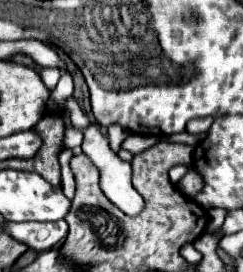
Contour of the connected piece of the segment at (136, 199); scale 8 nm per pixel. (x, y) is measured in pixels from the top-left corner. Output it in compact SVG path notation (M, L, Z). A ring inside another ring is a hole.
M74 97L69 98L65 103L66 110L70 112L71 124L76 128L86 127L84 131L84 143L82 143L82 151L92 159L92 163L98 167L100 171L100 189L102 193L108 197L108 201L112 205L116 205L120 211L124 211L126 215L138 215L142 211L142 203L140 203L140 195L134 191L132 187L132 165L130 161L120 159L108 145L108 139L100 133L100 129L95 124L91 124L88 118L78 106Z

